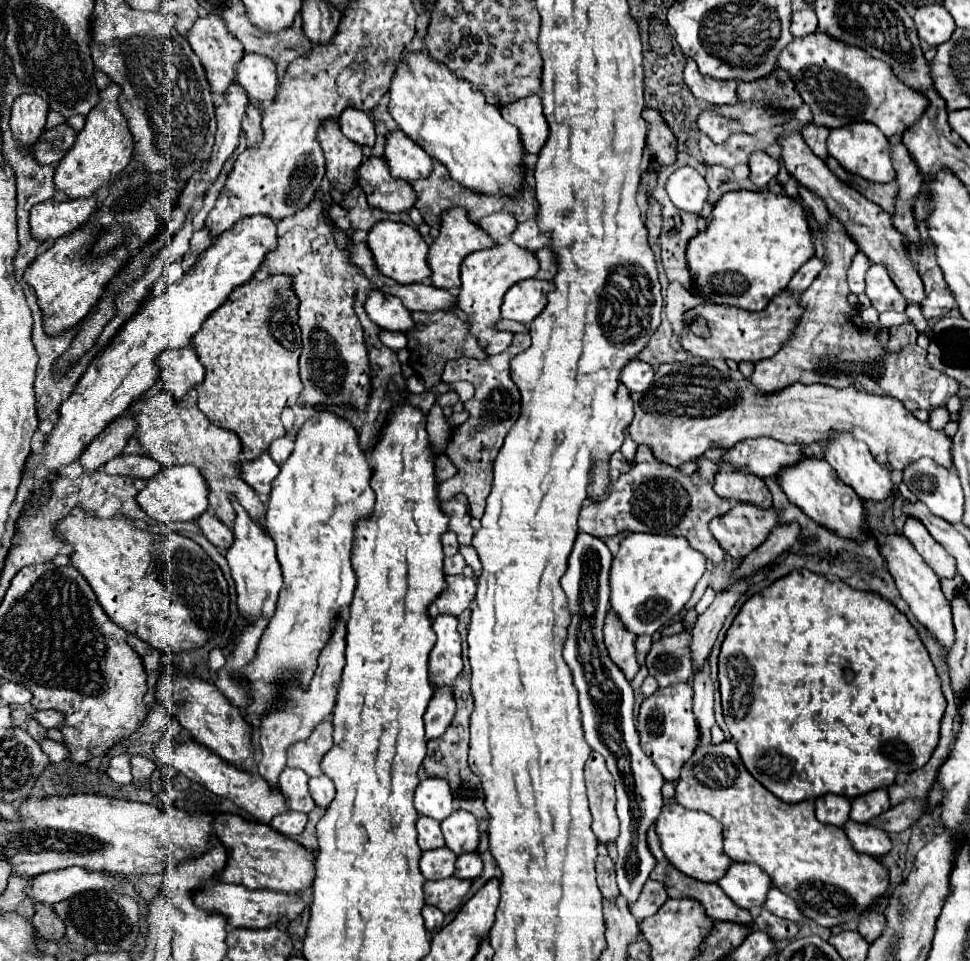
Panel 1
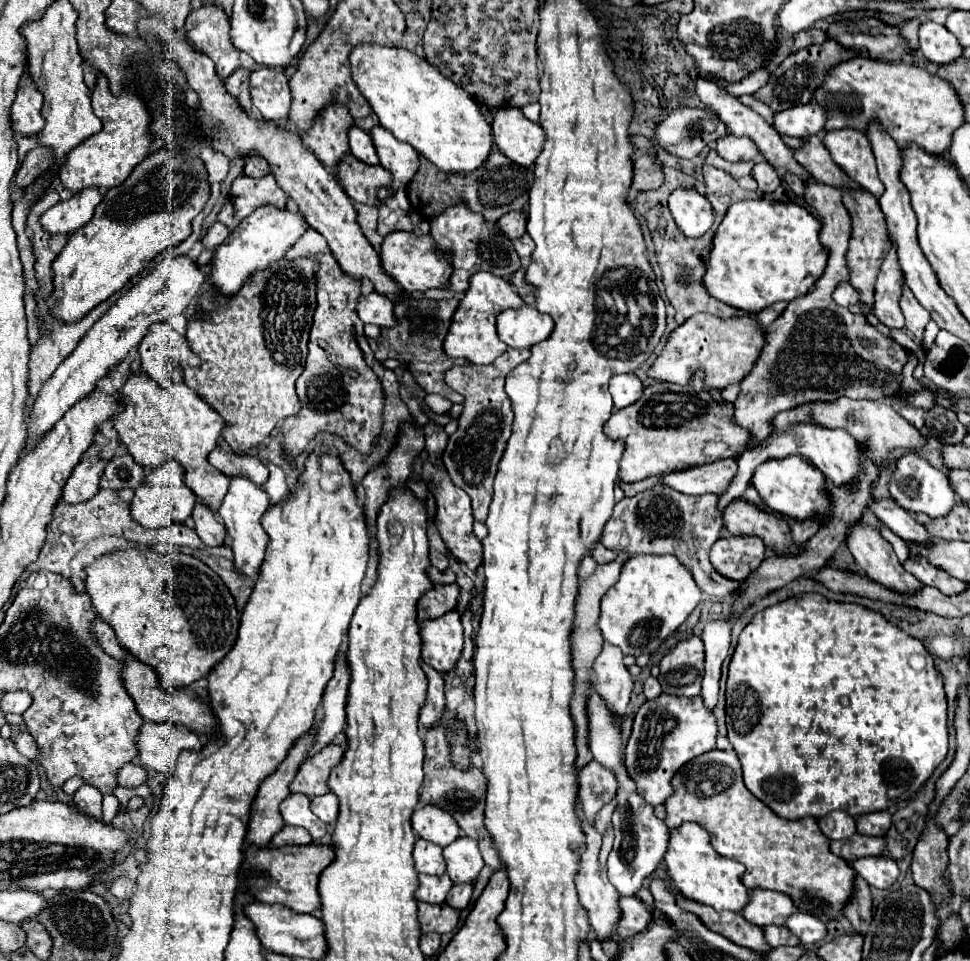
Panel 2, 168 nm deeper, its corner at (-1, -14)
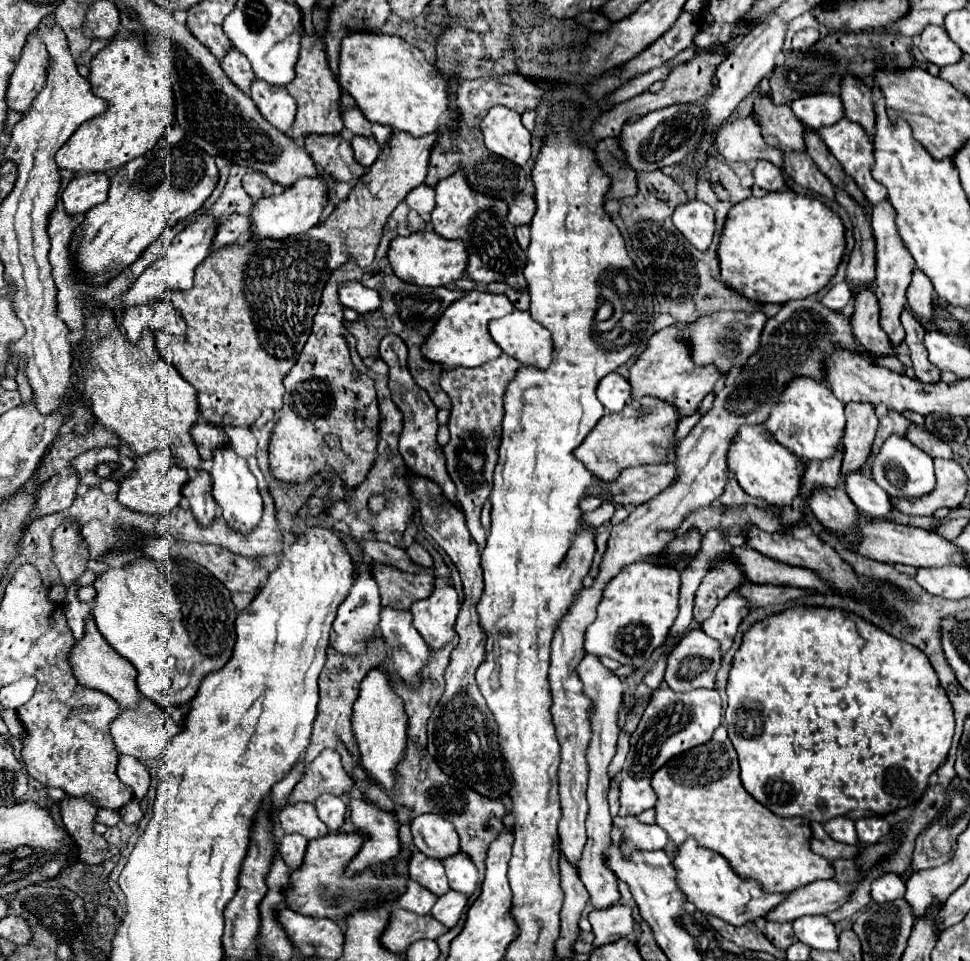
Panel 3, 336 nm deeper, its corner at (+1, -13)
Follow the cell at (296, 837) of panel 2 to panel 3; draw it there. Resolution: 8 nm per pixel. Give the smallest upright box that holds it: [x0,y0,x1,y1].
[280,833,308,871]

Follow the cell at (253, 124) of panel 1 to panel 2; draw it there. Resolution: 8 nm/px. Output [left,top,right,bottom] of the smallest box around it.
[244,152,270,178]

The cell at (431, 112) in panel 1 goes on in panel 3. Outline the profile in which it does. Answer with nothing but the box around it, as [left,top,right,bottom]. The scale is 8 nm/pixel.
[338,33,456,147]

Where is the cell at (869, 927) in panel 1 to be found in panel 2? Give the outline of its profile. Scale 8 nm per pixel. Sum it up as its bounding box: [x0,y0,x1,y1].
[844,876,872,934]

